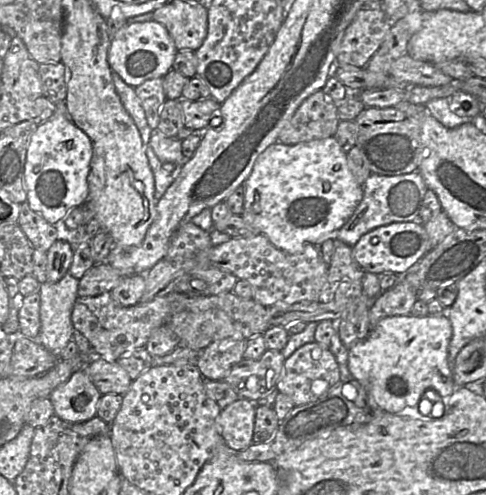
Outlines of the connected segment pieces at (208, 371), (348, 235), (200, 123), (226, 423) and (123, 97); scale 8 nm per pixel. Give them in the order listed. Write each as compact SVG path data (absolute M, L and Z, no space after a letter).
M225 338L208 345L196 361L202 377L213 381L223 380L231 368L243 359L247 341Z
M420 172L387 176L371 173L363 185L363 197L350 219L339 229L336 239L353 247L367 232L396 222L417 222L425 192Z
M214 98L180 100L182 116L185 127L198 130L211 127L210 121L215 118L216 127L221 126L223 118L221 116L221 104Z
M239 398L220 411L216 419L223 443L235 452L246 450L253 439L256 404Z
M112 71L112 79L115 85L115 90L124 108L137 126L144 145L148 145L153 130L147 122L145 111L135 92L135 88L126 84L124 80L114 71Z

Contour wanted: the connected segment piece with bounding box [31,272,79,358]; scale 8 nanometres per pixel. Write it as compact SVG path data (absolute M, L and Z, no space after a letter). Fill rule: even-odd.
M69 272L57 282L45 281L39 285L41 328L39 335L31 339L38 341L58 358L62 349L73 338L74 327L71 321L71 313L78 298L78 285L79 279Z

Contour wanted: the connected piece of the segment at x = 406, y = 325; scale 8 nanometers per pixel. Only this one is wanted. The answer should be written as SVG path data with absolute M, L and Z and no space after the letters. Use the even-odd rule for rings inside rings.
M442 313L429 314L429 315L423 316L423 317L416 317L416 316L412 316L412 315L406 315L406 316L392 316L392 317L383 318L376 324L376 326L374 328L371 329L369 335L364 340L362 340L359 343L355 344L354 346L352 346L348 350L348 353L349 353L348 354L348 368L349 368L349 371L351 373L351 375L353 376L353 378L355 380L357 380L363 386L363 388L366 390L366 392L368 394L368 397L369 397L369 400L371 401L371 404L375 407L379 407L384 412L398 413L398 412L402 411L404 408L418 406L419 401L421 400L421 398L423 397L423 394L427 390L436 391L442 398L444 398L444 402L447 405L447 403L449 401L449 398L452 395L452 393L454 392L454 390L456 389L456 387L463 387L463 386L456 386L456 384L454 383L452 370L451 370L451 368L448 364L448 348L449 348L449 343L450 343L450 340L451 340L451 337L452 337L451 322L450 322L449 318L447 318L446 315L444 315Z

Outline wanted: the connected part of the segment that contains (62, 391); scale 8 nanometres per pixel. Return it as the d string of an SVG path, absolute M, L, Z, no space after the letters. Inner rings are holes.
M81 369L56 387L49 398L56 416L66 422L80 423L96 416L101 395L85 371Z

